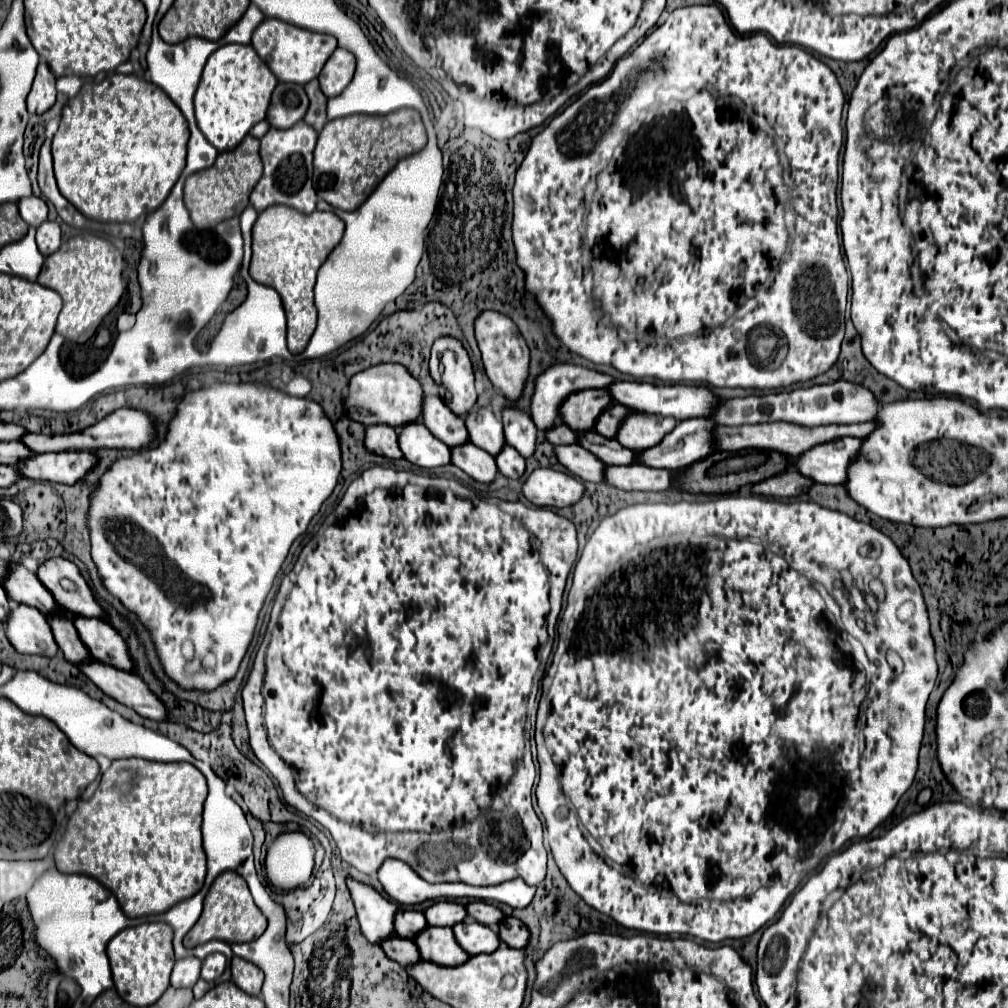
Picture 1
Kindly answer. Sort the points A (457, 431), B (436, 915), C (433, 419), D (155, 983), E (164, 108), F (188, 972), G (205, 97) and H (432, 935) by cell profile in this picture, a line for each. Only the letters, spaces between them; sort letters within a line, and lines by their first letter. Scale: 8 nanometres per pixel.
A C
B
D
E
F
G
H

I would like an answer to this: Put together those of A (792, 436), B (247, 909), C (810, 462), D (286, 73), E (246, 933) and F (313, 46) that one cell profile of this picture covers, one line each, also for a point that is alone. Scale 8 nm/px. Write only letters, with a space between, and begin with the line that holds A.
A
B E
C
D F

